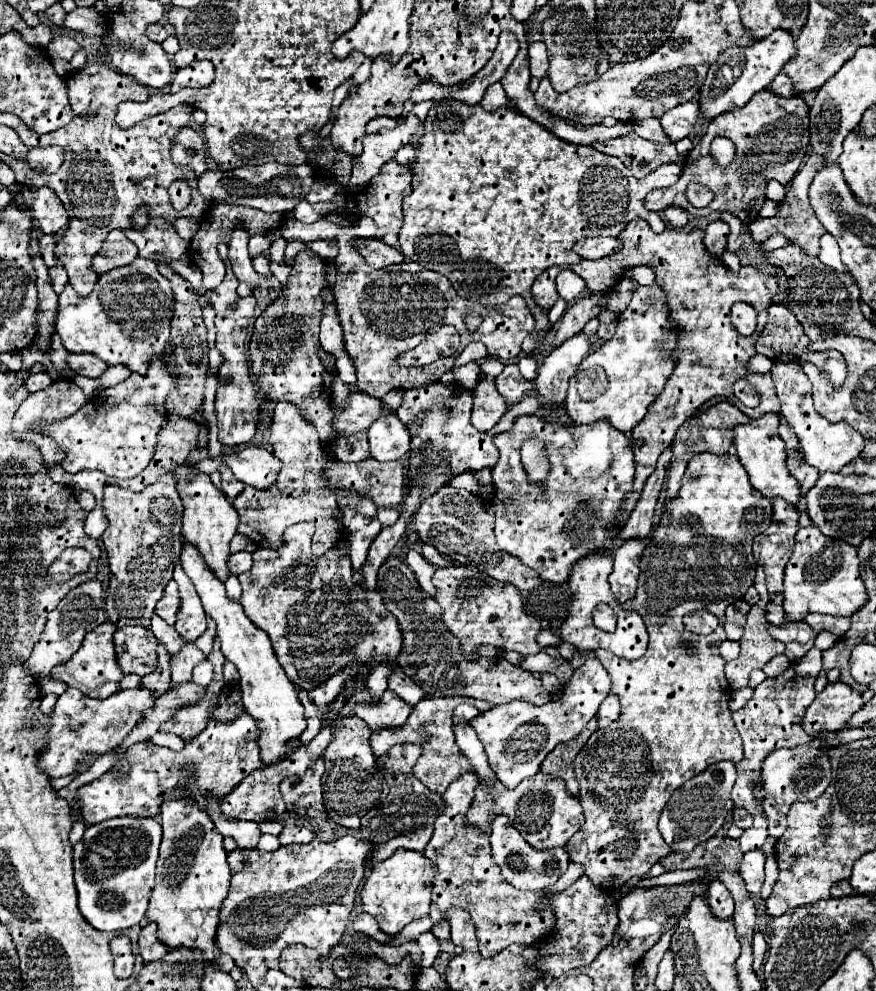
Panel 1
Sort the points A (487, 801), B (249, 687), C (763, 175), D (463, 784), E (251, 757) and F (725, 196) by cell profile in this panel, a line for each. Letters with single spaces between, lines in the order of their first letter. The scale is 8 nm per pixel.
A
B
C F
D
E

